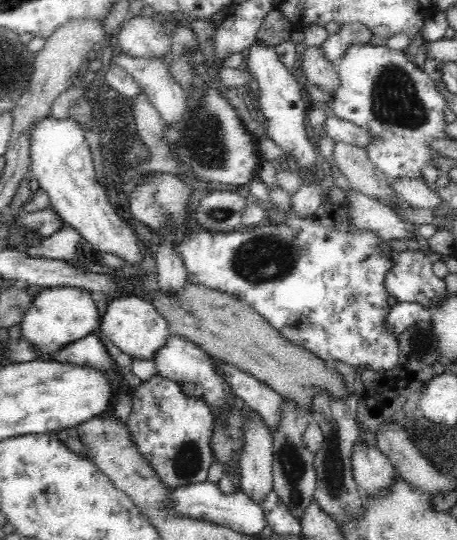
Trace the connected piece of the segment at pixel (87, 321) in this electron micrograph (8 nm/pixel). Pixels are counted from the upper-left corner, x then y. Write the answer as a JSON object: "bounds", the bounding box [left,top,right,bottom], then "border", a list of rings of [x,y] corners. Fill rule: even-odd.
{"bounds":[20,287,99,361],"border":[[[53,287],[43,288],[34,298],[20,326],[21,335],[32,344],[39,360],[54,361],[53,356],[62,348],[93,333],[98,326],[99,314],[91,295],[79,287]]]}

